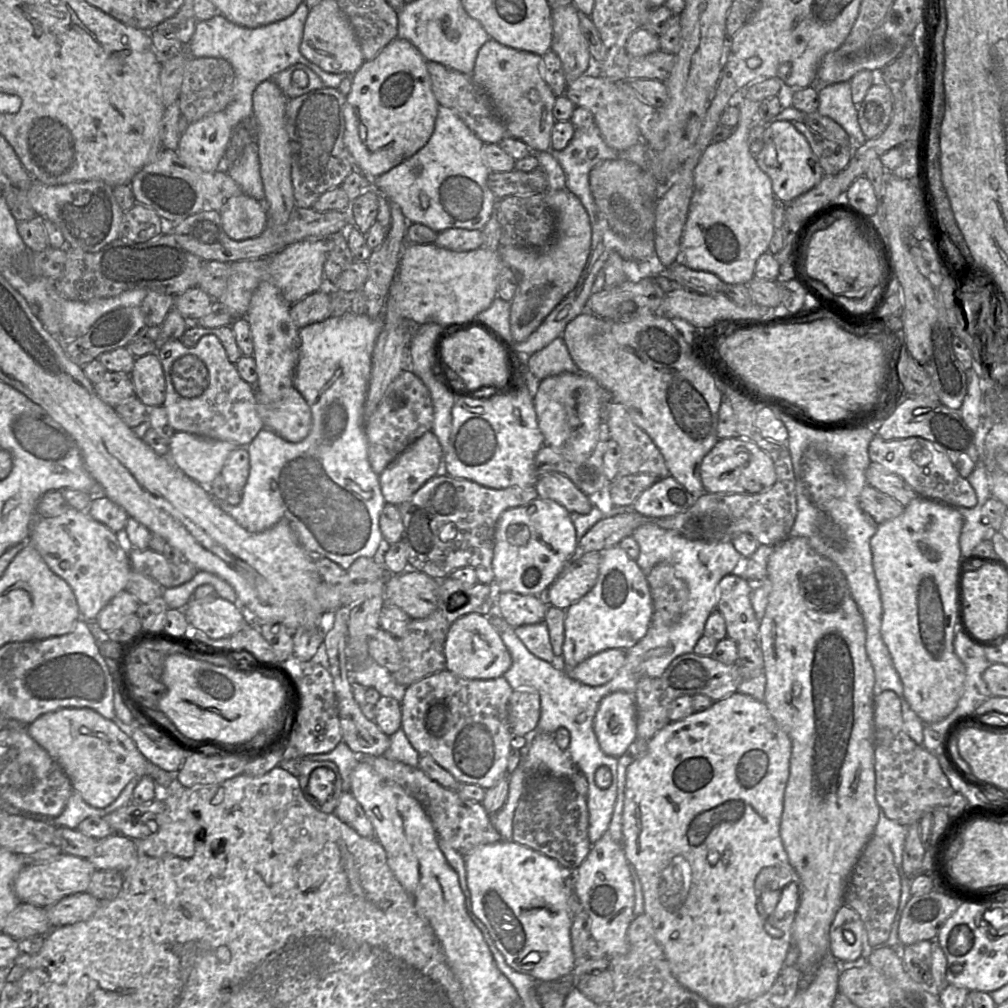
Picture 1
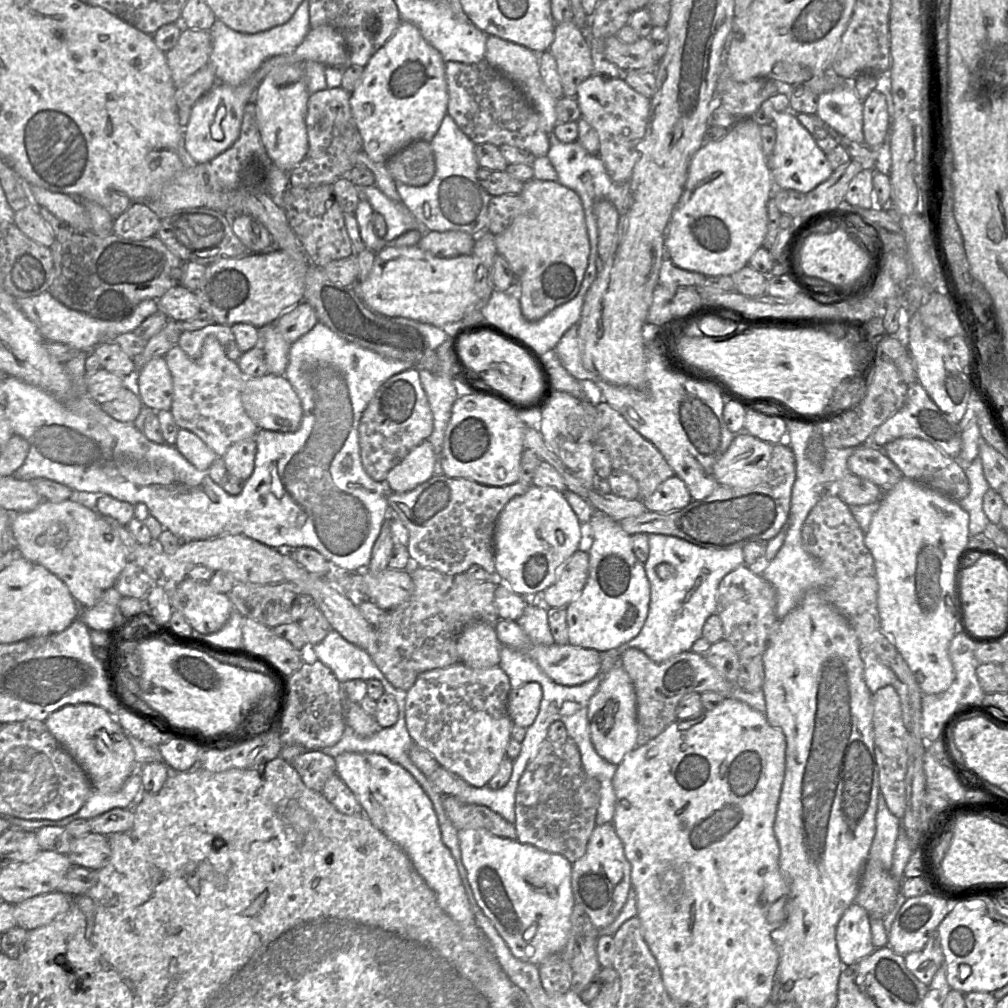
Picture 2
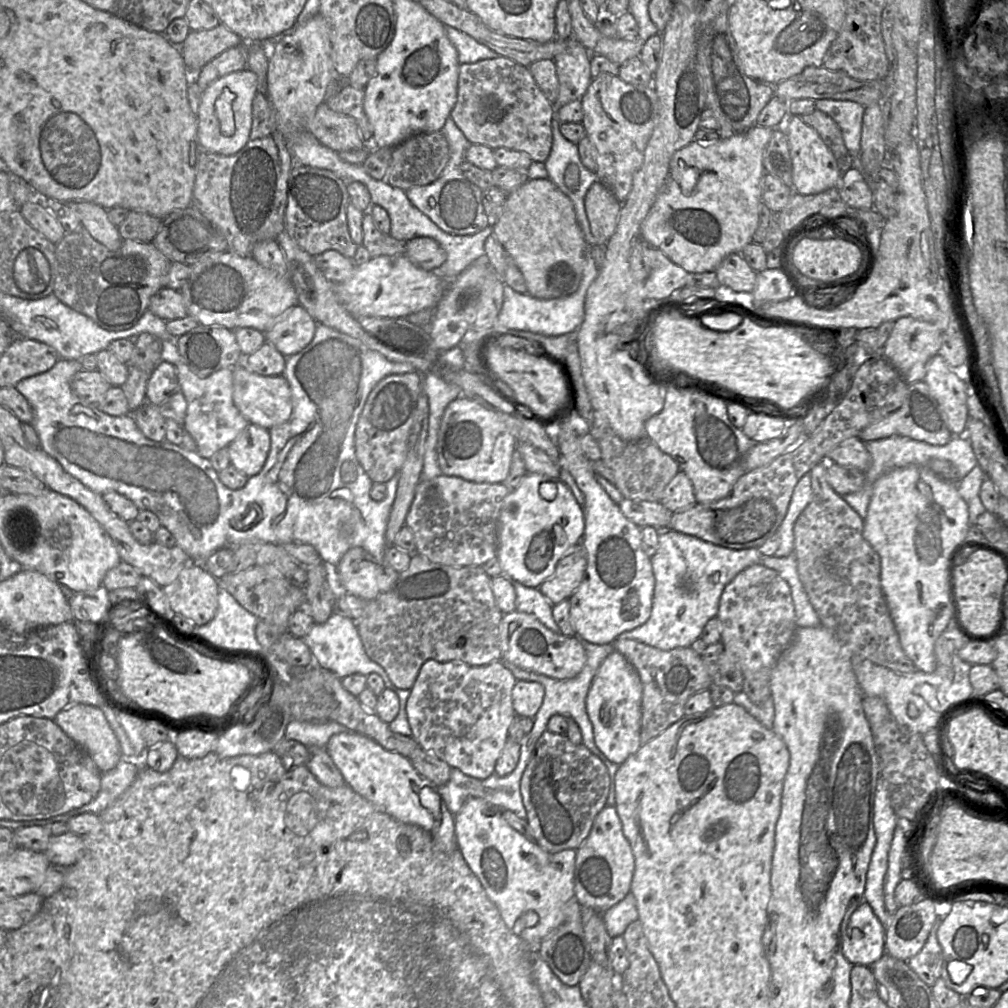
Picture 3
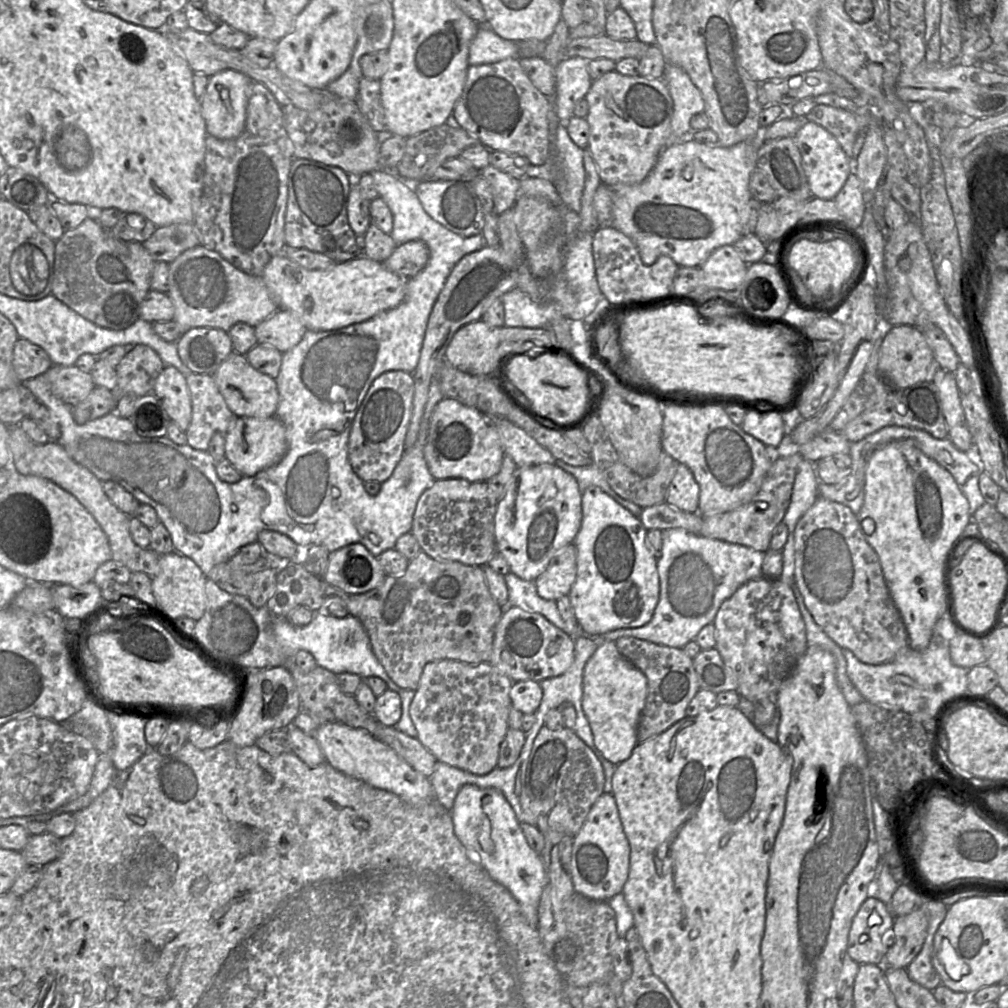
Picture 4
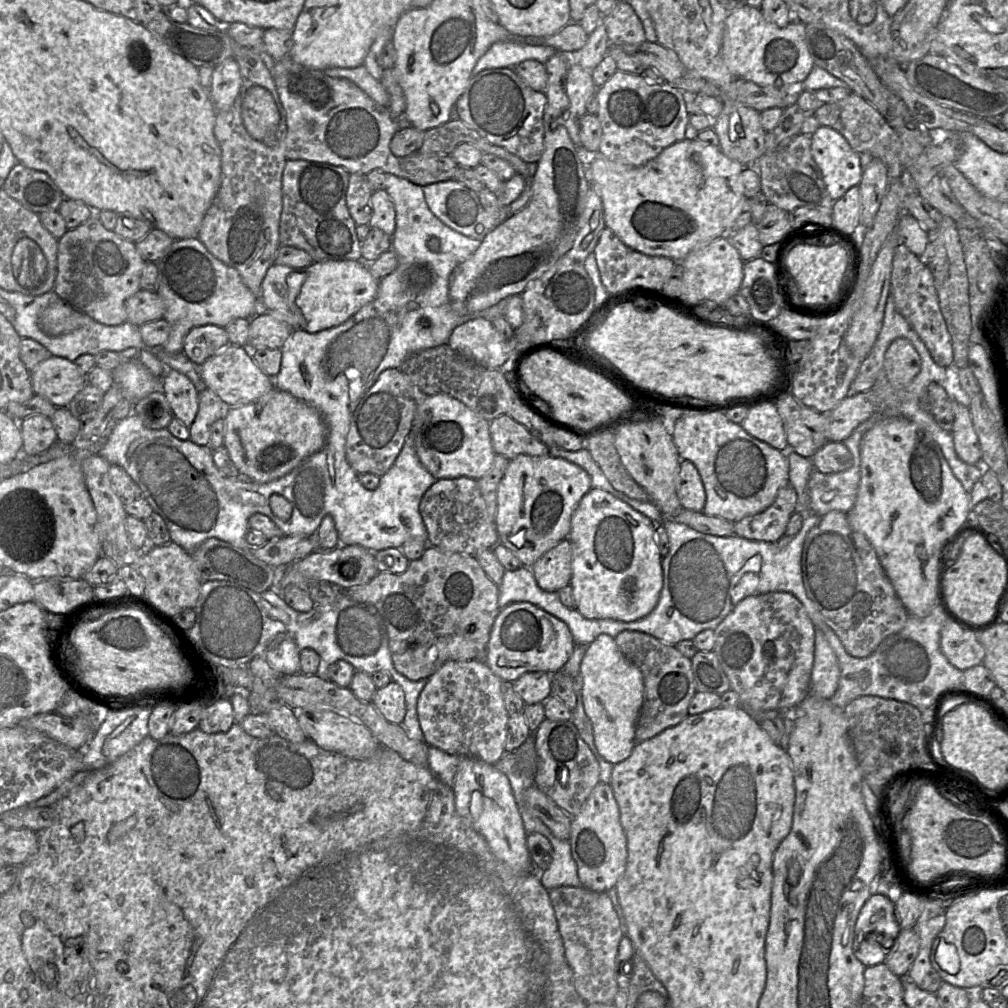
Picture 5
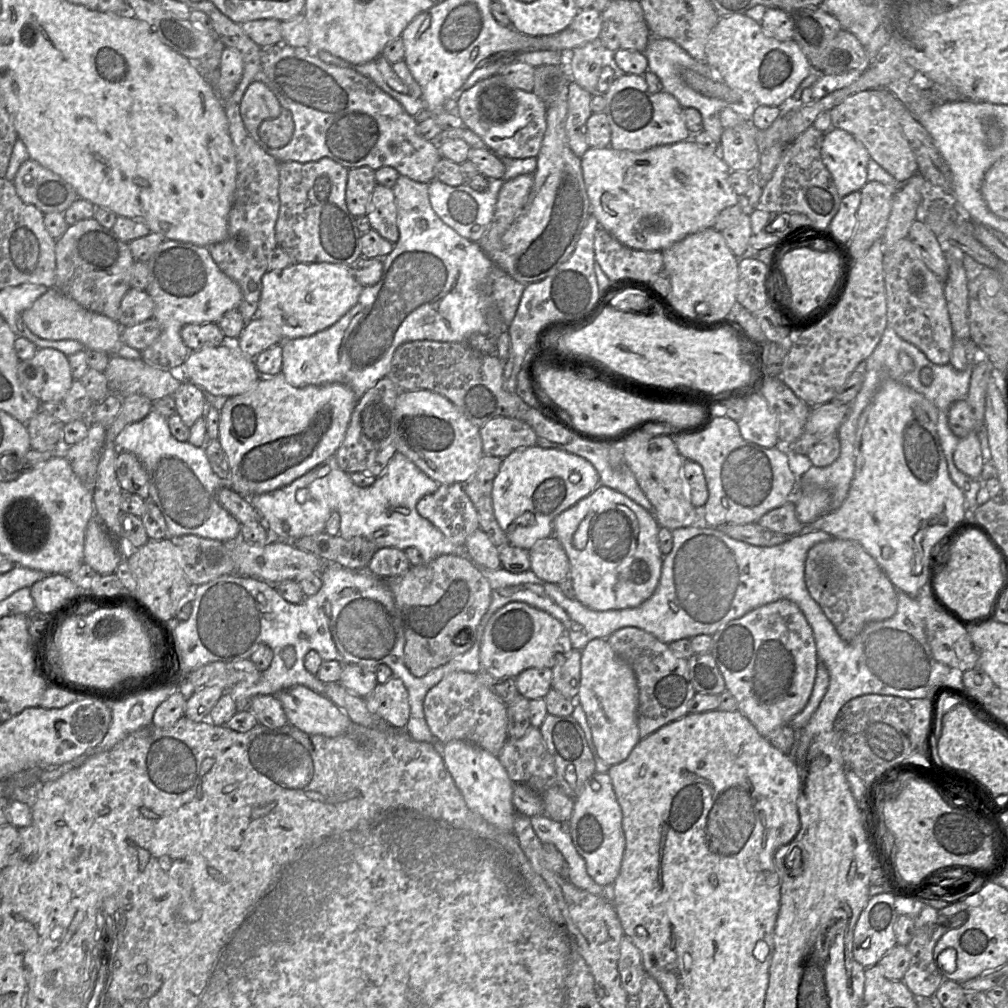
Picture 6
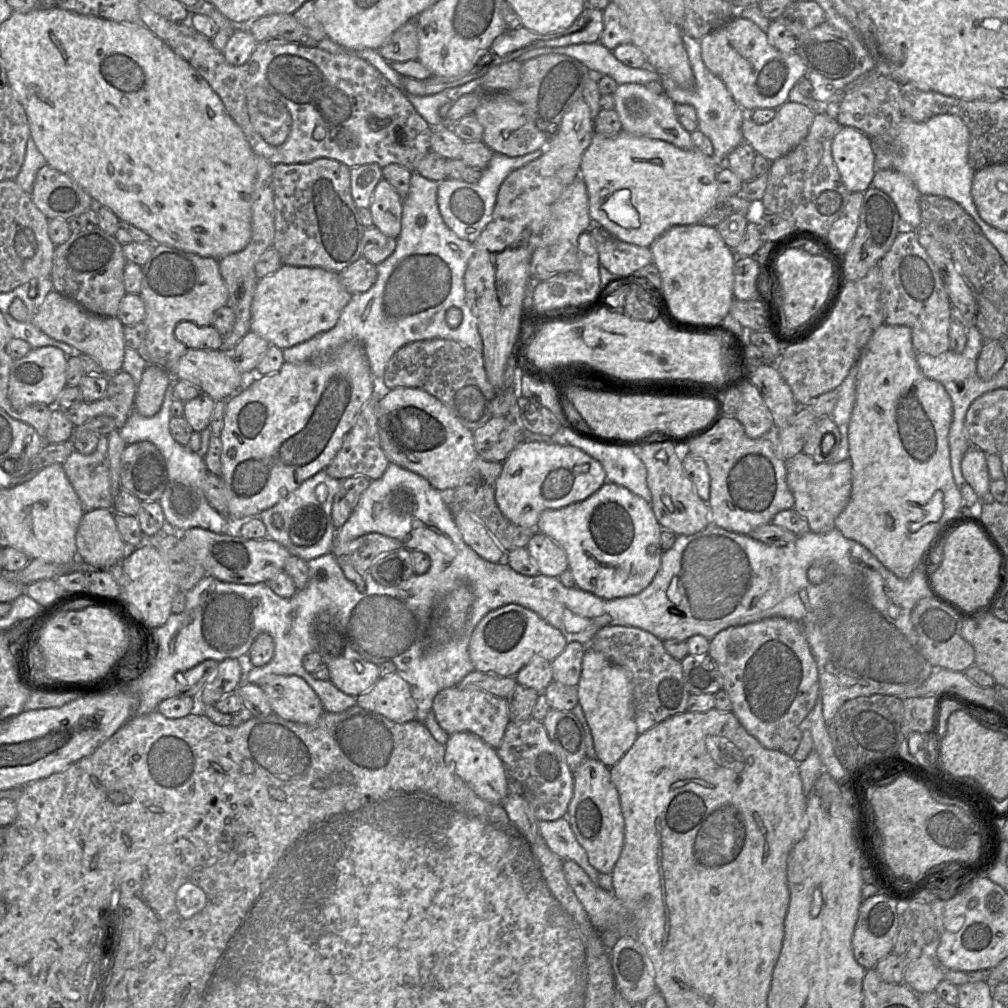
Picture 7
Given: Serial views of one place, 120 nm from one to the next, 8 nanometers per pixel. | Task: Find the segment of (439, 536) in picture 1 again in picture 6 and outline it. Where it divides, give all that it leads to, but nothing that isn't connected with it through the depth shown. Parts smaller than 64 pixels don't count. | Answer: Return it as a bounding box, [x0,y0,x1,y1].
[416,484,480,546]

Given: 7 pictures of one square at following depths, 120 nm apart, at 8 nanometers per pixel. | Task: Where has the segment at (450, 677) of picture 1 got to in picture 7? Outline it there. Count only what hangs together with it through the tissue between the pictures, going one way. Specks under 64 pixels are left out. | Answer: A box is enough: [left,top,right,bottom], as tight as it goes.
[431,686,510,749]

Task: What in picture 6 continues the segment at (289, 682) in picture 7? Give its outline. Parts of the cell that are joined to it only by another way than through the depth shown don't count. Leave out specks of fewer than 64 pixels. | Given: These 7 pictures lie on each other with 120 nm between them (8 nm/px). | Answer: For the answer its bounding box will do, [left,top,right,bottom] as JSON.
[276,685,351,737]

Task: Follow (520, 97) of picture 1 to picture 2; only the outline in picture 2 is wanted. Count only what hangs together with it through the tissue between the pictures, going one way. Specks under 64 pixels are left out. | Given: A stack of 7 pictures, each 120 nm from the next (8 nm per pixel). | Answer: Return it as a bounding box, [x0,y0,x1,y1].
[485,36,558,135]

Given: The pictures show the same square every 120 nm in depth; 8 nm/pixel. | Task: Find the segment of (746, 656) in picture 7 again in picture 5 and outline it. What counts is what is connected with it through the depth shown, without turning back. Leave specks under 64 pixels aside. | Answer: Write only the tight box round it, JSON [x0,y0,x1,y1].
[713,592,815,712]

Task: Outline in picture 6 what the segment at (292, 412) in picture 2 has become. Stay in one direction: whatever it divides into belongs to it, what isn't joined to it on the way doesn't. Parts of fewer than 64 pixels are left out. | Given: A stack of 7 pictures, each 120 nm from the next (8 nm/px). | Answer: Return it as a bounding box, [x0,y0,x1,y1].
[181,345,260,398]

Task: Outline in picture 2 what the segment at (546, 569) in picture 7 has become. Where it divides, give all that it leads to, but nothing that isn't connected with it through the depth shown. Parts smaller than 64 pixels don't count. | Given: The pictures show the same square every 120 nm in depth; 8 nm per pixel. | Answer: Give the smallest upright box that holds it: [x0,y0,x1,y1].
[542,549,589,607]

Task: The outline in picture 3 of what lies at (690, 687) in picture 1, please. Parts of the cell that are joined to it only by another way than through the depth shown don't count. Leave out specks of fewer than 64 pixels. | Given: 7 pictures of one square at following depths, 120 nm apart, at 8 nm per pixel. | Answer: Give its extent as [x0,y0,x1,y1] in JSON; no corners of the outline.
[613,639,713,745]

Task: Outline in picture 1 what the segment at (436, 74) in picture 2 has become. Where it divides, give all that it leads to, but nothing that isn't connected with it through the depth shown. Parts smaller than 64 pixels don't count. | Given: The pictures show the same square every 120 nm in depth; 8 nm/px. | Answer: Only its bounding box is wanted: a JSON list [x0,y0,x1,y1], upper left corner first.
[343,37,439,177]

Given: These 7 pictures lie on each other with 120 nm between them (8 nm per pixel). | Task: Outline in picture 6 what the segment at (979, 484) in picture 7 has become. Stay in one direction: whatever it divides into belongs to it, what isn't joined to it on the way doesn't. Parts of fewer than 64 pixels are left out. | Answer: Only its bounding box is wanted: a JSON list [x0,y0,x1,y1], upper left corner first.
[953,432,984,479]

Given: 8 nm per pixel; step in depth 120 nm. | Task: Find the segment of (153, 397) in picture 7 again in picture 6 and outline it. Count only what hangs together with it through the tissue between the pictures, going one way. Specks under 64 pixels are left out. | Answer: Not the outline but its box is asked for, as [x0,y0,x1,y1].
[105,394,153,443]

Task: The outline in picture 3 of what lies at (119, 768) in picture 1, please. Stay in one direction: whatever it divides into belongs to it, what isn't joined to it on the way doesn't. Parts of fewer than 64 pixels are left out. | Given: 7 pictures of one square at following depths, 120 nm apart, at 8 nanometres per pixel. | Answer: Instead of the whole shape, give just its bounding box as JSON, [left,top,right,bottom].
[53,704,122,773]

